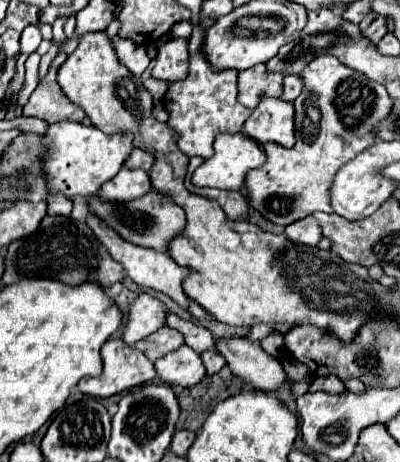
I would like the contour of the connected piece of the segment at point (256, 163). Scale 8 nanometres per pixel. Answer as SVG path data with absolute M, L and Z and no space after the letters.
M243 133L217 135L213 141L213 149L215 149L215 153L209 159L205 159L191 175L191 183L195 187L215 187L215 189L227 189L227 191L241 191L247 171L261 167L265 163L263 147L257 145L253 139L247 139Z

